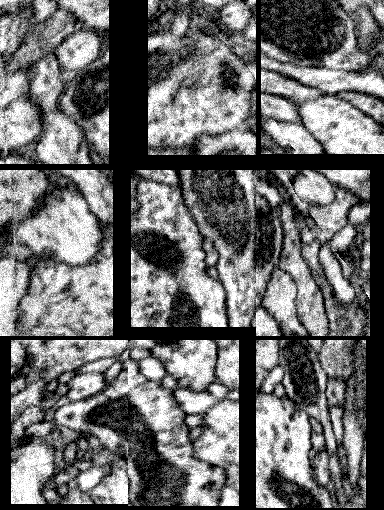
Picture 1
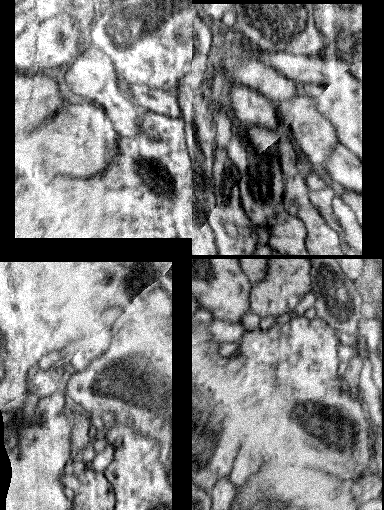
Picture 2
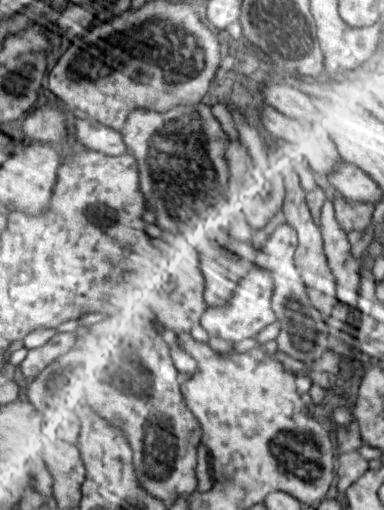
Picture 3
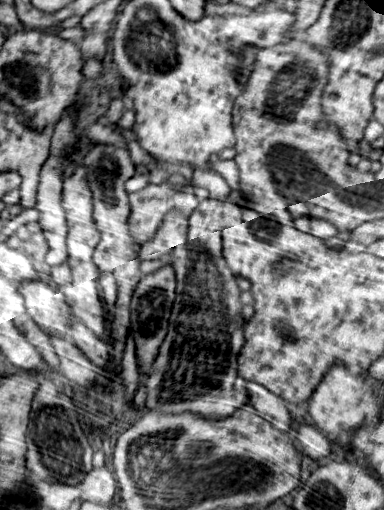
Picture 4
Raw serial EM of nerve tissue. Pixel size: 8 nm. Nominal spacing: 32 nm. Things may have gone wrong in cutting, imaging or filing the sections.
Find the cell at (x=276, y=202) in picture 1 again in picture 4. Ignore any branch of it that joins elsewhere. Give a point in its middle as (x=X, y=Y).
(x=130, y=375)

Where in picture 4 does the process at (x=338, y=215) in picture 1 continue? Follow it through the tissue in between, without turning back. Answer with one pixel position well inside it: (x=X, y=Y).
(x=31, y=242)

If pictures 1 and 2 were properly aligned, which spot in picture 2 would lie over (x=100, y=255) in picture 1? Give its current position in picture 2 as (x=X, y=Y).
(x=119, y=170)

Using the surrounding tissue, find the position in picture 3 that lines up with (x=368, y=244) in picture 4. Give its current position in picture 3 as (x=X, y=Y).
(x=57, y=333)

